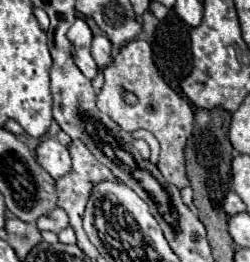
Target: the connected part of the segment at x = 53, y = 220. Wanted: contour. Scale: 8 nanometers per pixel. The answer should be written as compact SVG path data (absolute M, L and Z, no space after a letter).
M55 208L47 216L41 216L37 220L39 230L51 230L55 234L59 234L67 226L69 226L69 216L67 216L67 212L63 208Z

